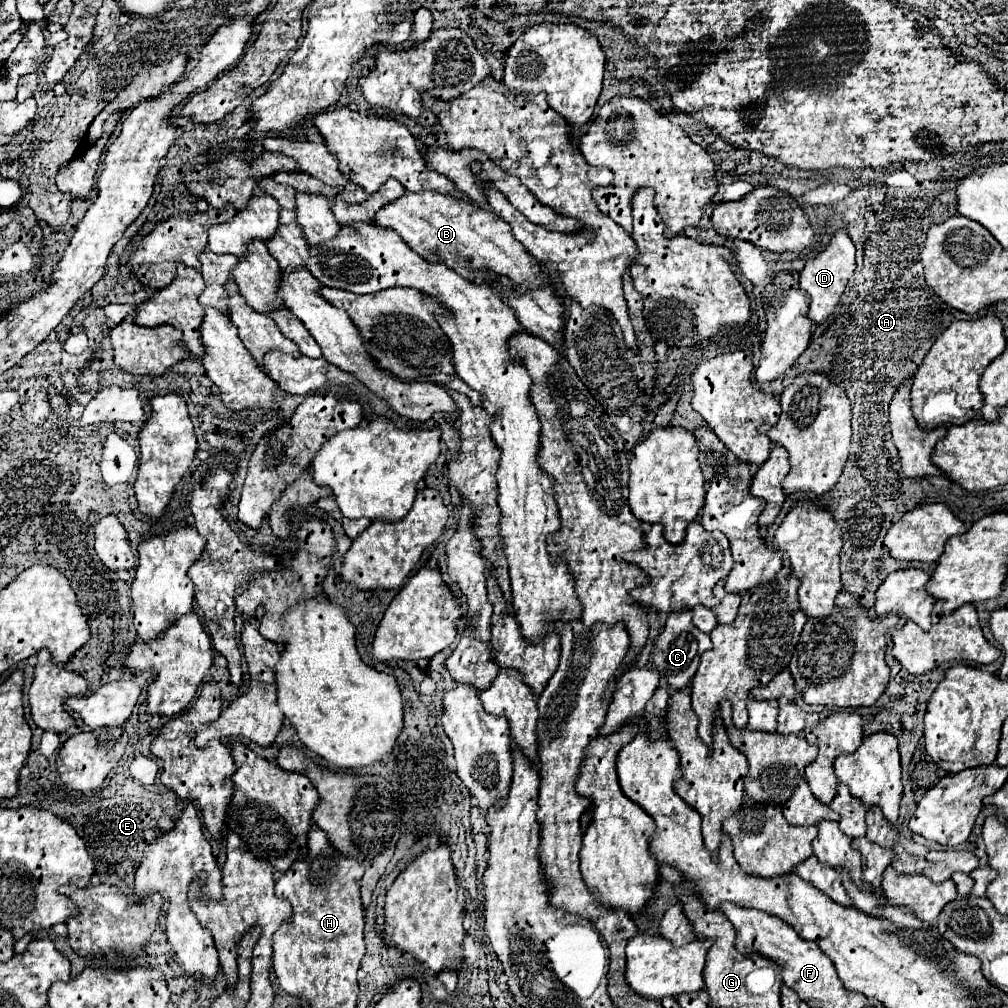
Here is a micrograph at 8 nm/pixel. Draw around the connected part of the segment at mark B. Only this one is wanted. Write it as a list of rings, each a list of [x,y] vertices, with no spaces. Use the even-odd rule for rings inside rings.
[[[432,191],[406,193],[380,209],[374,221],[380,227],[394,229],[410,245],[410,249],[426,261],[446,263],[450,269],[460,273],[464,279],[472,279],[474,283],[486,283],[488,275],[506,275],[520,291],[550,283],[548,275],[542,273],[542,265],[538,265],[524,245],[514,239],[510,225],[492,211],[472,203]]]

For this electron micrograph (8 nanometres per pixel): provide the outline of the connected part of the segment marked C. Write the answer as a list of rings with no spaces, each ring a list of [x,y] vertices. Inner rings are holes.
[[[684,611],[684,613],[670,613],[668,615],[668,621],[656,641],[656,649],[652,653],[652,665],[654,669],[662,675],[662,681],[668,689],[672,691],[680,691],[680,689],[686,689],[692,681],[692,675],[696,673],[698,669],[698,663],[700,663],[700,655],[704,651],[712,649],[712,641],[710,641],[710,635],[698,631],[694,625],[692,625],[692,611]]]

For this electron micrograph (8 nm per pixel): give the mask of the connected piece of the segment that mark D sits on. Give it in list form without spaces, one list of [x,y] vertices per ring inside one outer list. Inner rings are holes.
[[[836,231],[836,235],[832,237],[830,245],[814,259],[808,259],[804,269],[800,271],[800,289],[804,289],[810,295],[810,311],[808,311],[808,319],[814,321],[816,325],[826,321],[836,305],[840,303],[840,297],[848,285],[850,275],[856,269],[856,259],[854,259],[854,243],[848,237],[846,231]]]

